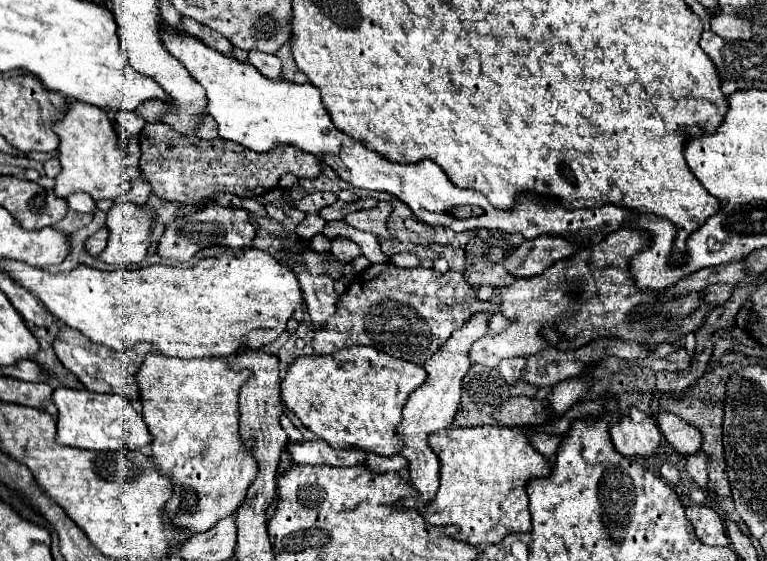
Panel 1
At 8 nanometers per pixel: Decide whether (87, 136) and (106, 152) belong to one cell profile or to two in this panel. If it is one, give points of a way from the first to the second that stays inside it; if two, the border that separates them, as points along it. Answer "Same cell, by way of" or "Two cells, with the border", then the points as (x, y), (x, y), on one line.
Same cell, by way of (97, 146)

